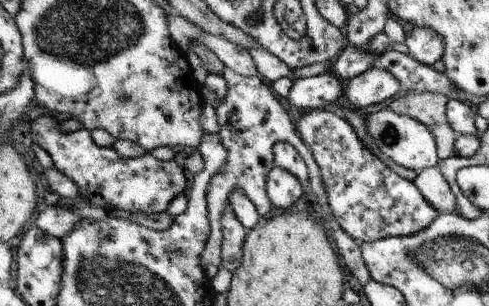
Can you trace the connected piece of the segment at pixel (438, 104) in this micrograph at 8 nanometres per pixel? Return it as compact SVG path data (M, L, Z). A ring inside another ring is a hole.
M425 91L423 93L408 92L404 97L395 99L388 106L399 115L413 117L429 127L437 140L440 160L455 154L457 133L451 129L447 121L446 108L449 99L442 93Z

